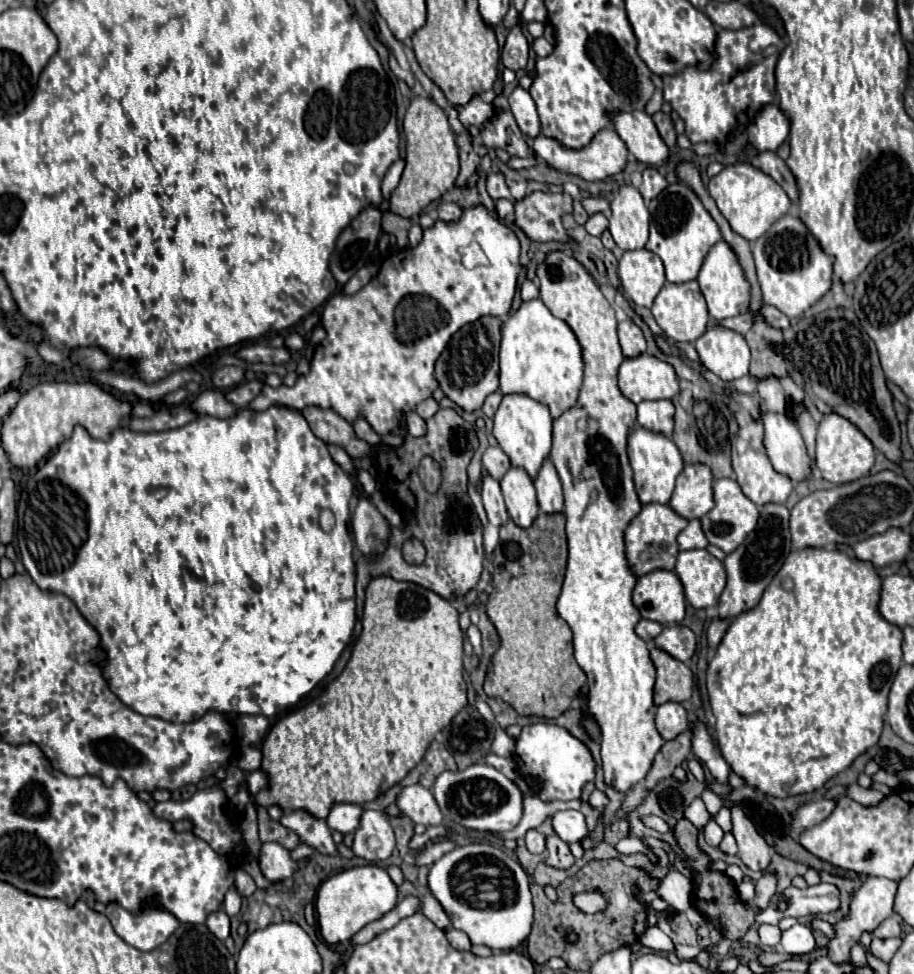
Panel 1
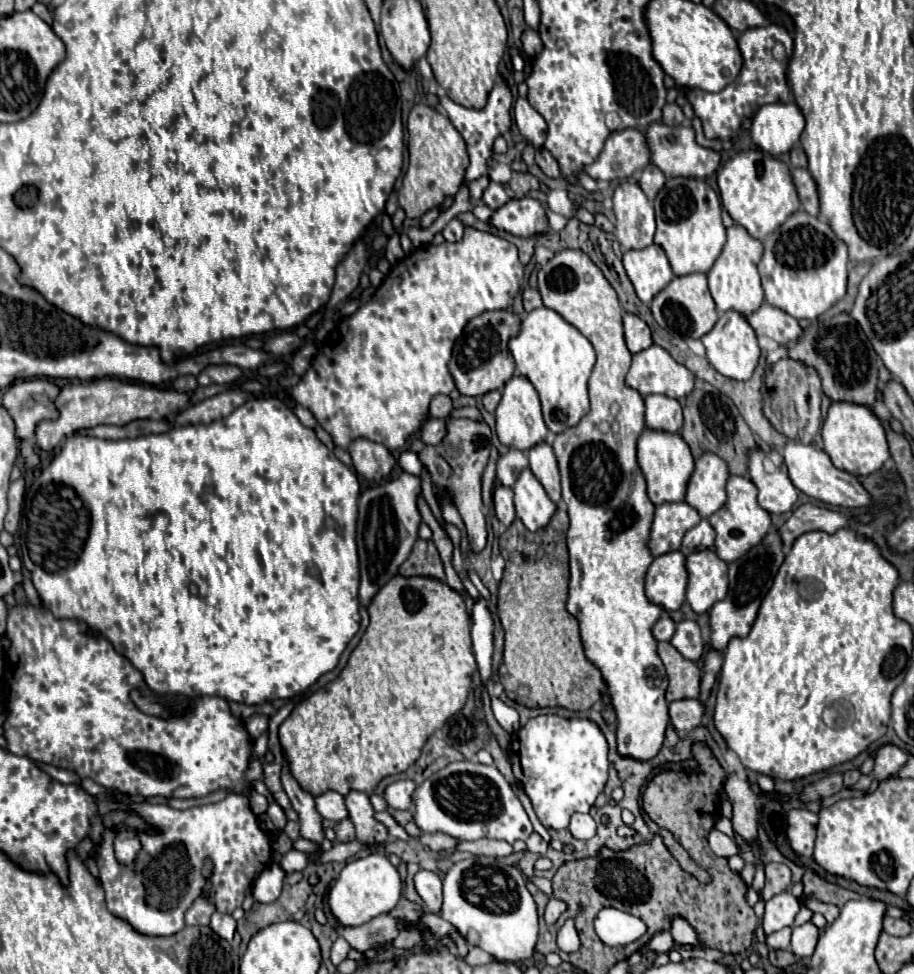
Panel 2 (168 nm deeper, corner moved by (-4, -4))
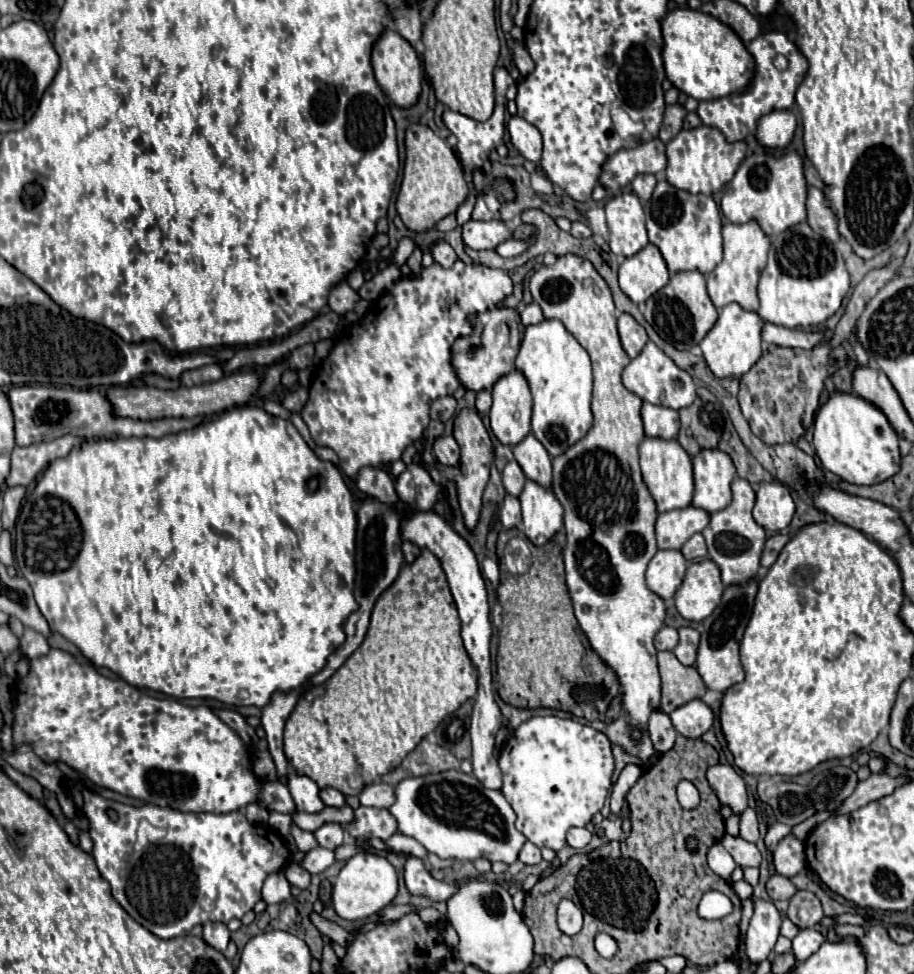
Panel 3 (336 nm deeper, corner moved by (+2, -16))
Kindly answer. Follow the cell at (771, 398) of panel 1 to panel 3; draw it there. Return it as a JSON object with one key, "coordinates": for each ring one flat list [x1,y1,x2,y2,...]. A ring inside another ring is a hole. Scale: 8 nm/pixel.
{"coordinates":[[762,482,756,490,754,520,766,530,782,530,790,524,794,500,790,488,782,482]]}

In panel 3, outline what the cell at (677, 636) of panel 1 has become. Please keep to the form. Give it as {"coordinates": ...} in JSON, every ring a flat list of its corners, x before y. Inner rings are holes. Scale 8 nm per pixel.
{"coordinates":[[686,626,680,628,680,642,674,648,674,656,684,664,684,666,694,666,696,662,696,650,698,650,698,642,700,642,700,634,698,630]]}

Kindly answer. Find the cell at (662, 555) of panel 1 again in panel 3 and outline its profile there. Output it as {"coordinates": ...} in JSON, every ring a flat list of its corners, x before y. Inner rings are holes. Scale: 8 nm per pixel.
{"coordinates":[[688,506,658,514,656,542,658,550,680,550,682,544,696,532,702,532,710,522,708,512]]}

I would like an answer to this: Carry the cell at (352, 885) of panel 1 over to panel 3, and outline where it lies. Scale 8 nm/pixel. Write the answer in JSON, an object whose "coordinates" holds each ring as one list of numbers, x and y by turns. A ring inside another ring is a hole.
{"coordinates":[[356,854,346,862,346,866,340,870,340,874,338,874,336,882,334,882,332,908,344,920,350,920,350,922,366,920,366,918,378,914,388,904,392,904,396,892,398,892,396,870,384,856]]}

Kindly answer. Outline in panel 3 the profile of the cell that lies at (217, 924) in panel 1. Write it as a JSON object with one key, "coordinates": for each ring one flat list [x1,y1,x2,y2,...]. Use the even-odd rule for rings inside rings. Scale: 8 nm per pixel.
{"coordinates":[[204,924,204,940,212,948,224,952,230,940,230,930,226,928,226,924]]}

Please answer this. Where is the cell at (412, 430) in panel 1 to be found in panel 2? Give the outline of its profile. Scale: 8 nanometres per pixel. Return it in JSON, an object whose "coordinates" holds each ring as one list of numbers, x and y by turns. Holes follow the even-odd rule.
{"coordinates":[[428,418,422,426,422,440,424,444,440,444,446,436,446,422,444,420,432,420]]}

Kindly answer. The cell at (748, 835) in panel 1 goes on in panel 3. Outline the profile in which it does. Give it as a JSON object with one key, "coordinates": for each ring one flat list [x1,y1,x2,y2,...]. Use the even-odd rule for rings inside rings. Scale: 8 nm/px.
{"coordinates":[[716,764,708,768,708,782,720,798,720,802,724,806,730,806,732,814,742,816,742,812,748,808,748,794,746,784,736,774,736,770,728,764]]}

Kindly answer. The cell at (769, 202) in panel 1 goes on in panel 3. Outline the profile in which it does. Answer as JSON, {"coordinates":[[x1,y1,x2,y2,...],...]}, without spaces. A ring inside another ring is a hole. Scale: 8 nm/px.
{"coordinates":[[760,152,744,158,734,178,724,186,720,208,734,224,756,220,766,236,778,236,786,228,806,220,806,180,796,152]]}

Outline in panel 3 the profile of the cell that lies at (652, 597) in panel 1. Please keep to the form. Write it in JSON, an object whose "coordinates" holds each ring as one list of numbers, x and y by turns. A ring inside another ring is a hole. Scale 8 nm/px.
{"coordinates":[[660,550,648,564,646,584,662,600,670,600,680,588,686,568,688,564,680,550]]}

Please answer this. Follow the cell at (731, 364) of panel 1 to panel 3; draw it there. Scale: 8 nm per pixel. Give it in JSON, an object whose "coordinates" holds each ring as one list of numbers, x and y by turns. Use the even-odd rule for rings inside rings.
{"coordinates":[[738,304,722,308,714,328,700,342,704,360,716,378,742,378,762,356,762,322,756,312,742,312]]}

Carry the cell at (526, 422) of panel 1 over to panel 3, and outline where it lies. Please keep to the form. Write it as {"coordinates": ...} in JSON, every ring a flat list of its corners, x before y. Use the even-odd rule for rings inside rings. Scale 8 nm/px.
{"coordinates":[[512,370,494,384,492,398,490,428,504,446,516,446,530,434,532,396,526,378]]}

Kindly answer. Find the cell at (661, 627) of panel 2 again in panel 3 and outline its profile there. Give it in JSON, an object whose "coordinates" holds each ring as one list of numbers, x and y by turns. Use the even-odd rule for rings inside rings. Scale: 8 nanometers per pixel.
{"coordinates":[[662,626,654,638,656,650,674,650,676,644,678,644,678,630,670,626]]}

